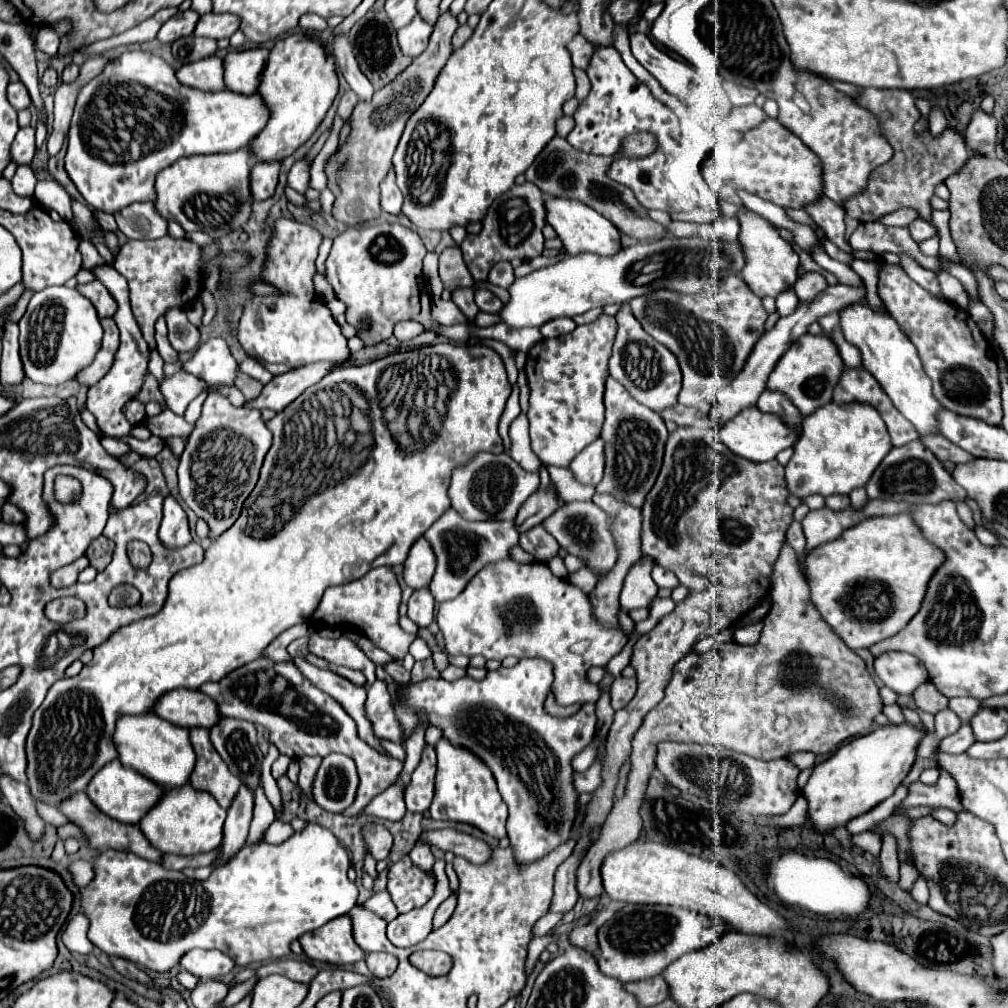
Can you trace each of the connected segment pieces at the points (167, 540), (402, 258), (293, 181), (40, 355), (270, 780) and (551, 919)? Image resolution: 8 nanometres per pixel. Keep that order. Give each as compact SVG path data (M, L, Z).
M166 496L166 502L164 502L164 520L158 530L158 538L170 550L184 548L192 542L186 512L172 496Z
M400 224L346 228L334 238L326 260L328 282L334 288L336 298L348 306L346 318L350 324L358 324L362 318L372 320L372 328L360 334L366 346L390 338L394 324L402 320L416 320L424 326L436 324L430 314L430 294L422 276L424 256L426 248L422 238Z
M302 158L292 166L292 170L288 174L288 186L294 188L296 192L304 194L308 190L308 180L310 180L310 164Z
M52 286L32 296L20 318L20 358L26 378L40 384L62 384L90 366L102 342L102 326L96 308L78 290Z
M264 760L262 761L261 782L265 794L274 808L275 814L279 815L282 812L282 798L276 780L271 775L271 767L264 766Z
M546 914L532 926L532 936L546 936L562 920L562 914Z

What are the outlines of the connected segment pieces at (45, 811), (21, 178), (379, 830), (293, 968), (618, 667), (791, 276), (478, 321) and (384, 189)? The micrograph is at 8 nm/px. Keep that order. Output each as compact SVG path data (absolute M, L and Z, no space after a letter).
M36 802L36 808L38 808L38 814L40 814L46 822L50 822L52 826L56 826L56 828L70 822L56 806L42 806L42 802Z
M18 166L14 178L12 178L12 190L18 196L34 196L34 186L36 186L36 174L32 172L30 166Z
M364 826L362 834L364 834L364 842L375 860L388 858L392 847L392 834L384 826Z
M284 958L284 960L272 960L272 962L266 962L262 966L256 968L256 978L266 978L270 974L280 974L280 976L286 976L290 980L296 980L296 982L310 982L314 976L316 976L316 968L310 964L310 962L302 962L302 960L294 960L294 958Z
M634 638L630 644L626 644L624 650L620 650L620 652L608 662L608 670L610 670L610 674L614 674L614 678L620 676L622 668L630 662L630 654L632 654L632 646L634 646L634 642L636 642L636 638Z
M742 208L742 212L738 214L738 220L740 220L738 238L742 246L746 246L746 254L750 254L750 262L746 262L746 270L742 270L740 274L742 280L760 298L766 298L766 296L776 298L780 292L790 290L798 278L798 254L794 252L794 248L784 238L780 238L780 234L772 228L772 224L762 216Z
M479 312L475 318L475 325L477 325L478 327L489 327L494 325L495 323L501 323L502 320L499 317L499 315L495 315L495 314L488 314L488 313L484 313L484 312Z
M390 170L390 174L386 176L386 180L380 186L380 204L382 210L388 214L398 216L400 208L402 208L402 194L394 182L394 170Z

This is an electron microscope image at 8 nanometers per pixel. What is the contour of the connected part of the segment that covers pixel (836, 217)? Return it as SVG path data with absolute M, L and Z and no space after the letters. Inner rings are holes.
M820 198L816 206L806 206L806 212L818 224L818 228L824 230L830 242L834 242L840 250L853 256L854 249L844 240L844 218L842 218L844 210L842 208L834 206L830 198Z

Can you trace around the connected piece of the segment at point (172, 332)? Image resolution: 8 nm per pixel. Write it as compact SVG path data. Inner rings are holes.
M172 308L166 314L168 340L174 350L190 352L200 344L200 330L186 318L182 308Z

